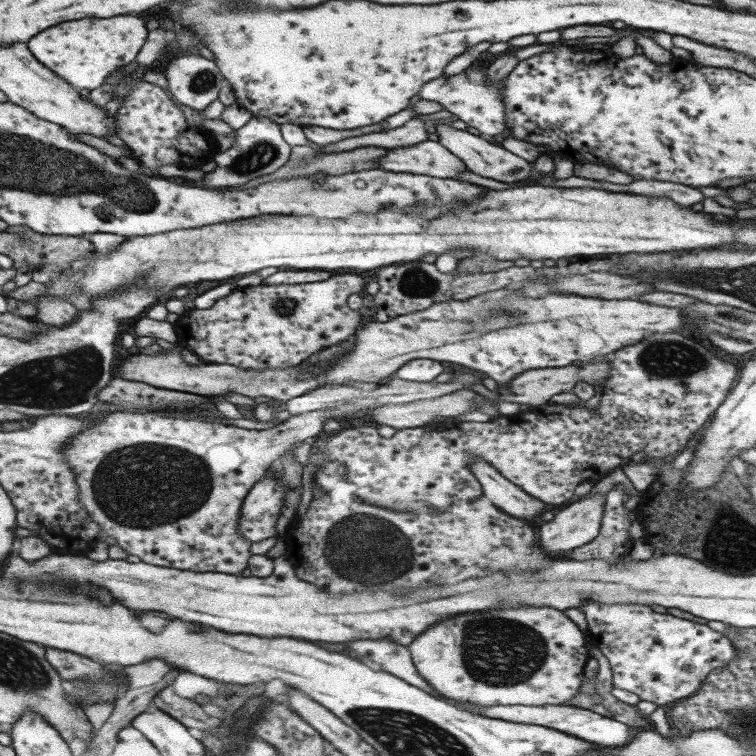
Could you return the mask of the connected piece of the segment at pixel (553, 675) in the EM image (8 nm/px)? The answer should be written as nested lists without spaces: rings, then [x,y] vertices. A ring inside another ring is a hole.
[[[522,606],[446,618],[418,634],[407,648],[416,670],[432,690],[446,698],[446,701],[452,700],[459,710],[478,714],[468,704],[474,704],[478,709],[490,709],[490,706],[566,704],[578,693],[584,679],[584,666],[590,658],[585,644],[584,632],[561,610],[550,606]]]

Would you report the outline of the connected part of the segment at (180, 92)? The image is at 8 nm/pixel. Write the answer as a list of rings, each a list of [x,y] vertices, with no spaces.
[[[182,56],[163,66],[170,94],[180,105],[203,111],[218,99],[220,88],[228,81],[214,60],[203,56]]]

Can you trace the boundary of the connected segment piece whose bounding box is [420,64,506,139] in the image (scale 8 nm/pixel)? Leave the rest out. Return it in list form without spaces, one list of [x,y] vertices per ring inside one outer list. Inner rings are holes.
[[[486,64],[472,66],[456,75],[442,75],[426,84],[420,89],[420,98],[442,104],[444,110],[479,130],[483,136],[492,139],[496,134],[506,134],[506,107],[502,99],[502,83],[486,83]]]

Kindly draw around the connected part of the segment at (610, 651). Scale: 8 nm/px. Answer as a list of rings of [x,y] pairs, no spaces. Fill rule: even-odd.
[[[586,600],[580,609],[586,617],[589,632],[597,636],[596,647],[606,656],[612,668],[612,687],[634,692],[640,700],[654,702],[658,707],[693,695],[706,675],[728,665],[738,653],[728,636],[712,630],[707,624],[682,619],[668,612],[657,612],[642,604],[602,604]]]

